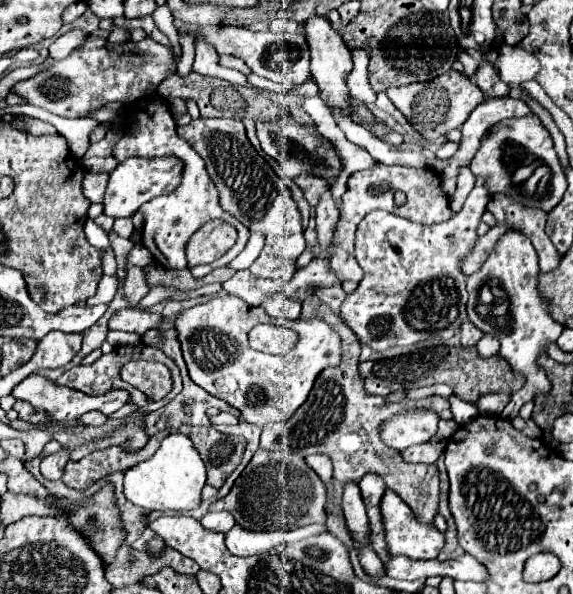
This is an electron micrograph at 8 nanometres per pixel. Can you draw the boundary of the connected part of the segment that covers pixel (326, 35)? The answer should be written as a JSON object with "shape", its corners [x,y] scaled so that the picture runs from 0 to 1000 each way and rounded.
{"shape":[[[543,29],[536,39],[532,39],[532,62],[536,62],[536,72],[539,72],[539,82],[543,82],[543,126],[557,146],[557,163],[567,170],[571,180],[578,184],[592,184],[595,194],[602,194],[606,200],[613,200],[616,207],[623,210],[634,210],[637,217],[644,217],[658,234],[665,234],[672,224],[679,224],[682,217],[654,200],[654,207],[647,210],[644,204],[637,204],[634,197],[620,194],[616,184],[613,184],[613,157],[609,157],[609,146],[606,146],[606,126],[613,123],[616,116],[616,106],[613,106],[613,86],[606,82],[606,76],[599,72],[595,59],[581,52],[578,39],[567,32],[567,29]]]}

